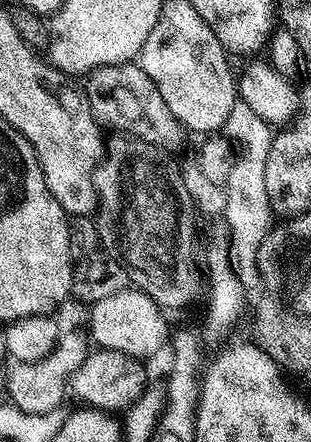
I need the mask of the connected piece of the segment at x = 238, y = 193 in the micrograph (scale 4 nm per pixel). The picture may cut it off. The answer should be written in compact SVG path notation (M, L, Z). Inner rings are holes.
M236 100L229 112L229 120L225 120L222 133L241 147L241 155L236 159L236 166L231 170L231 179L225 187L227 199L223 202L223 214L232 230L229 234L232 242L231 261L235 264L235 271L244 291L258 291L261 275L257 264L257 252L265 236L273 229L269 192L265 192L265 160L269 156L273 127L271 123L261 120L261 116L257 116L257 112L249 108L249 104Z

